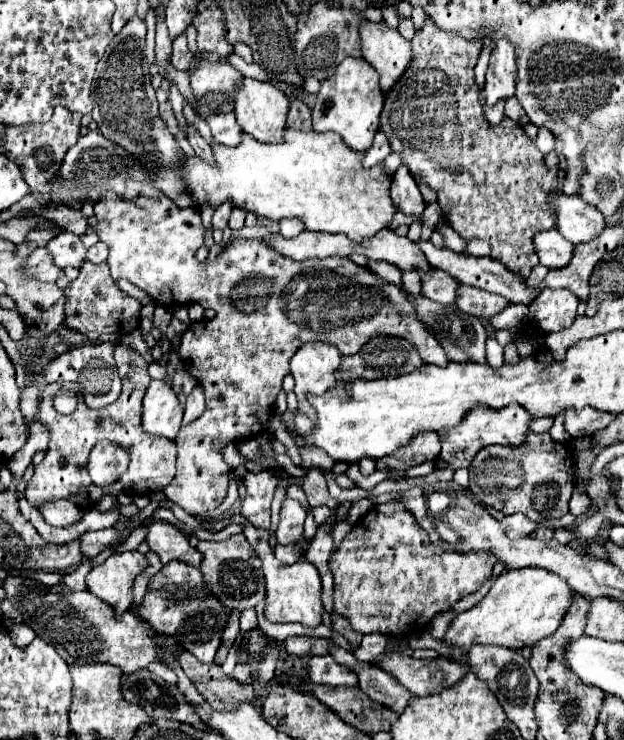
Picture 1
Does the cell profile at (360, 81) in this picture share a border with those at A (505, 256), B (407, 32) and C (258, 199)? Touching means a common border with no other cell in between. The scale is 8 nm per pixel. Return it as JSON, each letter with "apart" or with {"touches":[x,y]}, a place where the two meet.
{"A":{"touches":[381,112]},"B":"apart","C":{"touches":[341,139]}}

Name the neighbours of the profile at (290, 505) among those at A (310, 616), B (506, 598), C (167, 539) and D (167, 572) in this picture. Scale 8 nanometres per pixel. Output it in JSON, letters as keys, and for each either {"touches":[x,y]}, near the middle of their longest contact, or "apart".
{"A":{"touches":[279,514]},"B":"apart","C":"apart","D":"apart"}

